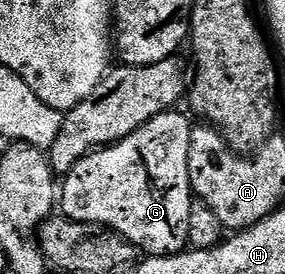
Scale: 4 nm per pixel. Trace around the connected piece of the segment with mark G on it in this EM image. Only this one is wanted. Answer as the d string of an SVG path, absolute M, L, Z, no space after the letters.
M178 112L158 114L129 137L86 154L69 173L63 174L62 188L58 193L59 212L72 221L105 225L107 229L120 233L137 250L154 257L181 252L189 244L190 215L194 202L188 170L190 135L194 125Z

